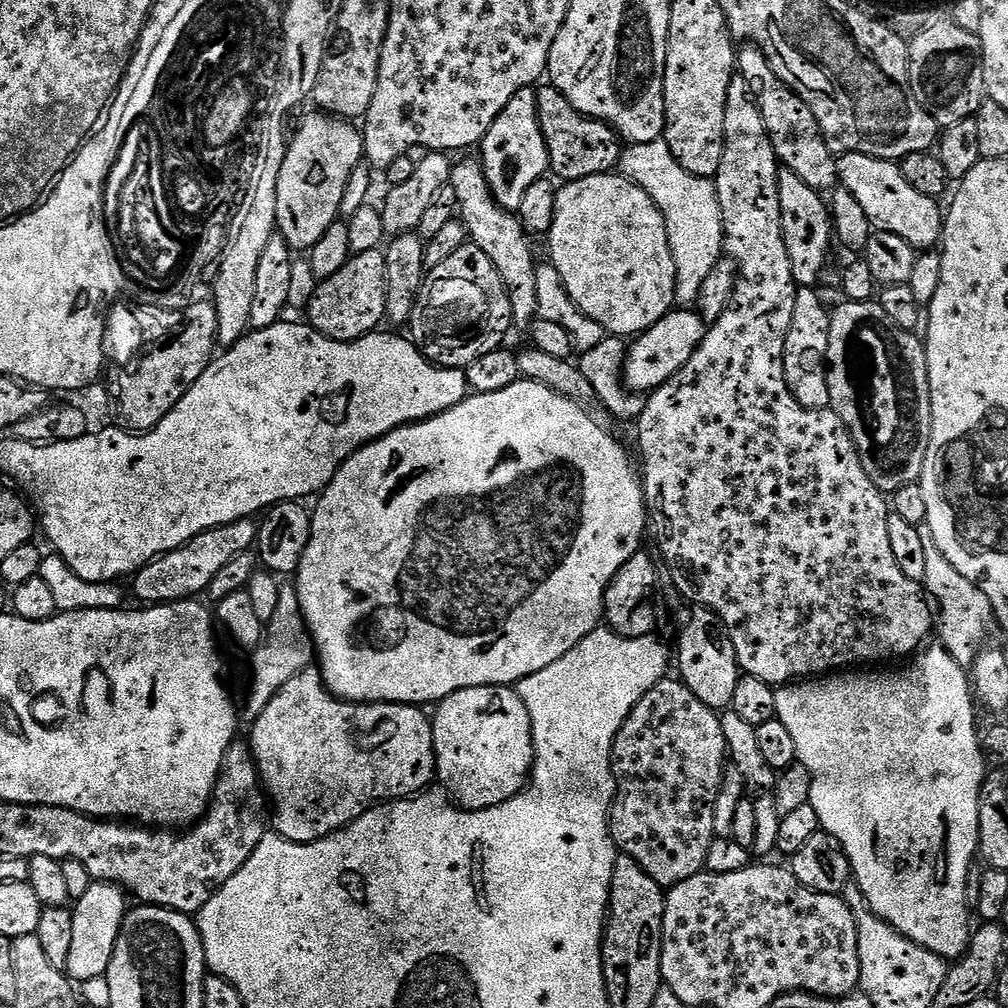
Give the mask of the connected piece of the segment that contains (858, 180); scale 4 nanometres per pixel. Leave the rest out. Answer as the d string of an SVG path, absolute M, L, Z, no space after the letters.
M848 152L837 159L836 165L840 184L850 190L854 198L858 198L875 231L898 234L898 238L906 238L906 242L918 250L932 250L941 243L945 217L942 208L939 208L941 205L926 194L918 194L918 190L914 190L914 186L902 178L899 163Z

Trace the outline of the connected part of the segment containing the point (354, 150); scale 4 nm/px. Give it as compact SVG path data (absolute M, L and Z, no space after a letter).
M315 115L297 130L296 137L291 137L278 178L276 231L294 250L311 250L338 220L346 182L364 155L364 138L355 123Z

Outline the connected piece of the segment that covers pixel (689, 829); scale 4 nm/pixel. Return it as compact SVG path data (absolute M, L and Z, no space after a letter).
M665 678L656 683L638 706L630 710L626 722L622 722L622 730L614 738L612 777L616 783L616 799L612 801L610 817L612 841L665 890L705 871L706 854L712 841L717 839L714 806L718 802L727 755L717 709L706 706L679 678Z

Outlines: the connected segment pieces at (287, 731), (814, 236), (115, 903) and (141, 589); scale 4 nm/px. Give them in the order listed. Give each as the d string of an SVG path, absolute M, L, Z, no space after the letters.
M309 666L303 668L274 698L270 698L270 706L262 710L259 720L251 725L252 740L250 747L256 754L256 767L260 769L260 779L266 789L266 795L270 801L271 811L274 813L274 828L280 835L290 842L299 844L313 844L315 840L326 838L337 832L339 828L345 828L352 824L361 814L367 812L369 807L377 802L390 800L403 800L406 796L417 795L429 787L428 784L436 776L436 751L434 750L434 734L432 733L432 722L429 713L423 707L410 704L385 704L383 702L357 702L354 700L342 700L328 691L328 686L321 676L319 667Z
M784 170L778 178L778 206L782 210L782 238L786 242L786 254L790 254L790 270L794 270L799 287L816 288L828 264L828 255L834 249L829 201L821 193L806 186L798 174Z
M93 882L90 890L86 890L86 894L82 894L82 898L75 901L72 908L74 939L70 945L70 958L66 969L67 975L73 981L83 982L107 973L116 939L124 921L126 911L124 899L125 893L115 884Z
M255 519L236 520L233 524L223 524L206 530L190 538L182 546L163 552L145 568L140 568L131 577L132 592L144 606L172 604L175 600L190 600L207 593L210 582L214 582L218 570L238 558L240 552L249 551L255 545L258 524Z

